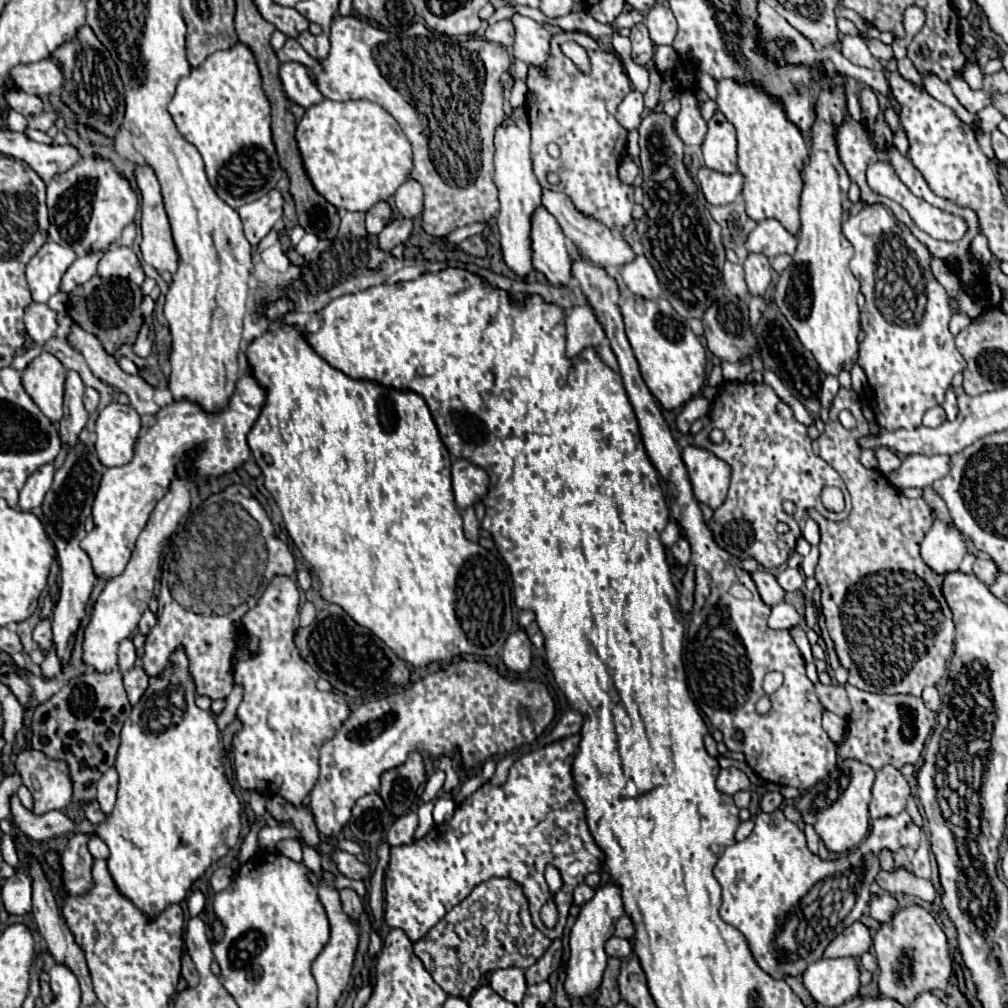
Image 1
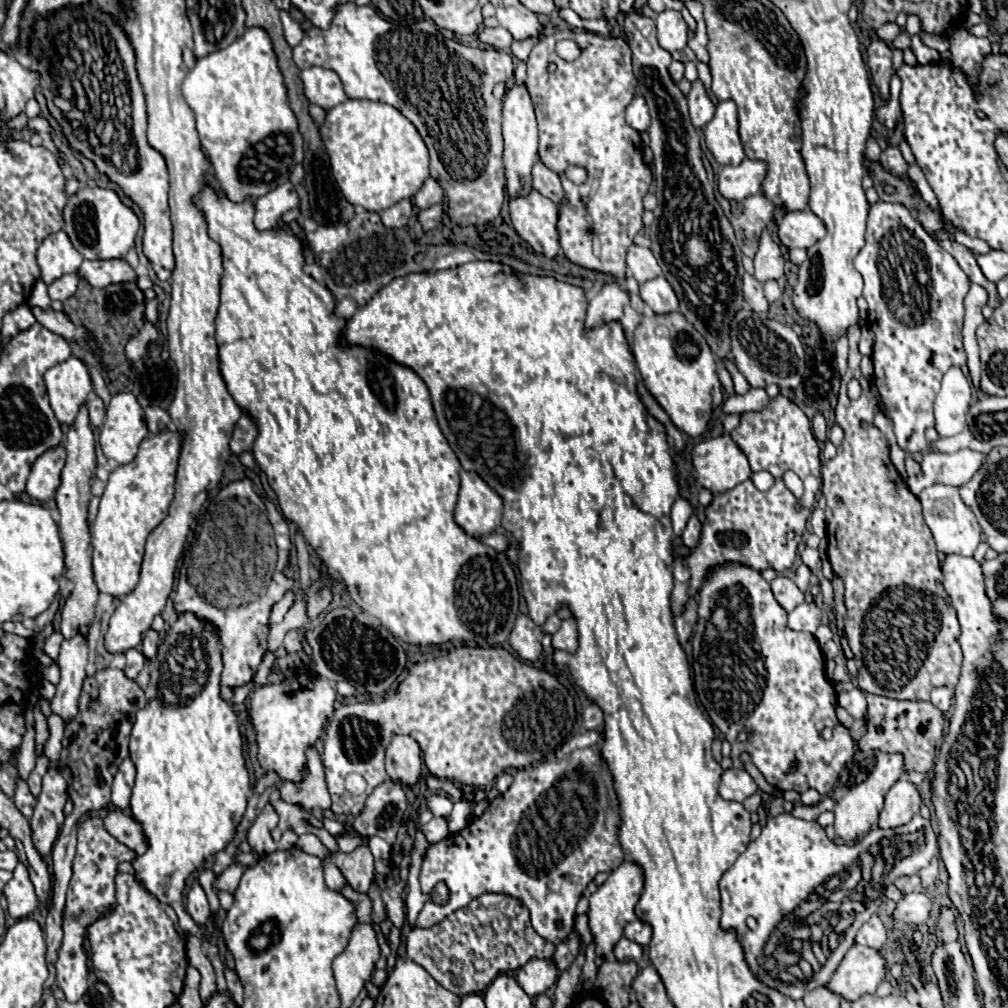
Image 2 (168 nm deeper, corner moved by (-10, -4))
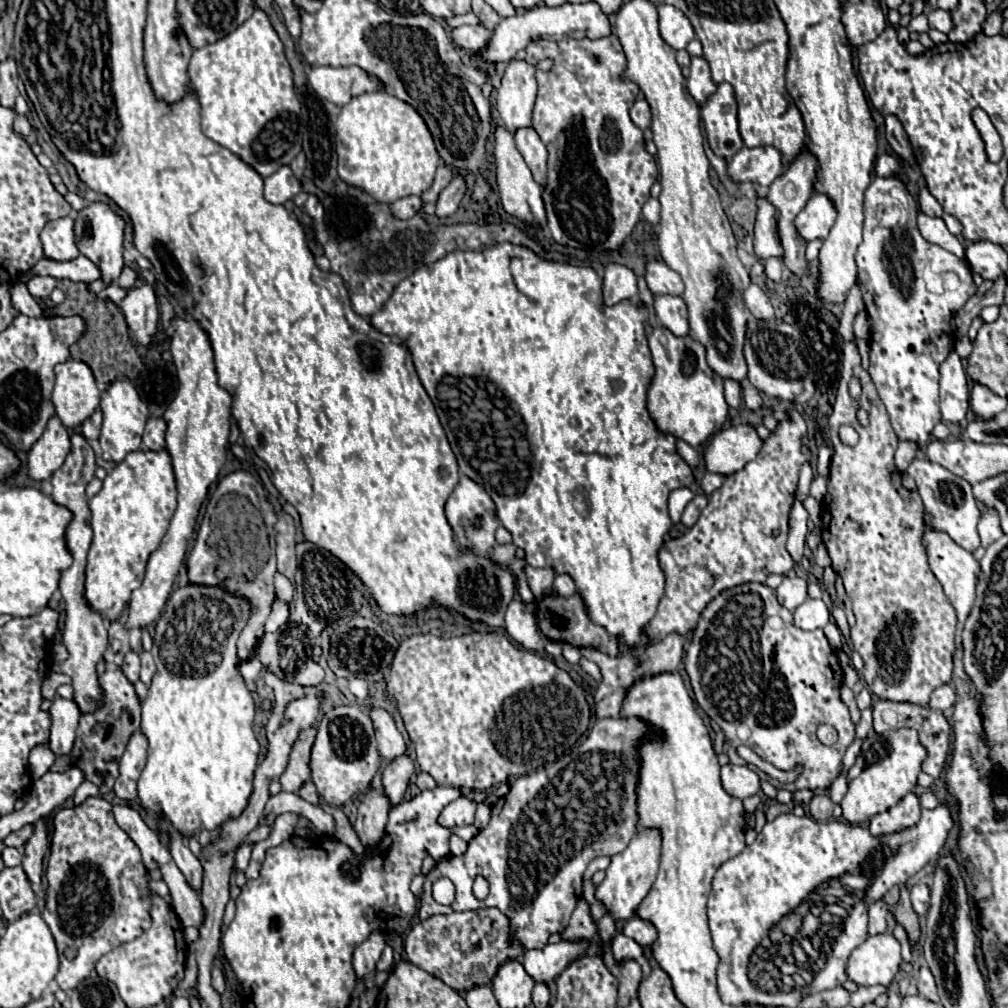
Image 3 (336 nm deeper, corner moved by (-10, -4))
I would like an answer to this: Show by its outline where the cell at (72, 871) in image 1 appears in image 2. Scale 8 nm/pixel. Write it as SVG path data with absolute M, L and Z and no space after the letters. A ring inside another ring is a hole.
M88 817L78 825L78 849L74 857L74 873L70 879L66 907L64 907L64 921L62 921L64 937L58 949L58 959L54 963L56 981L70 1003L78 1001L88 991L88 957L84 951L86 931L96 919L104 917L116 905L114 877L118 875L118 865L124 861L132 863L134 859L136 853L126 845L122 845L116 837L112 837L104 829L100 817Z

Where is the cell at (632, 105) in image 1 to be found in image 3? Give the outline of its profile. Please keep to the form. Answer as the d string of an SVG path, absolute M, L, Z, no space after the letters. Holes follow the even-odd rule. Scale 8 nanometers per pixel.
M640 95L638 99L636 99L636 103L632 105L632 109L630 109L630 119L632 119L632 123L636 125L636 127L640 127L640 129L646 129L646 127L650 127L650 107L648 107L648 103L646 103L646 99Z

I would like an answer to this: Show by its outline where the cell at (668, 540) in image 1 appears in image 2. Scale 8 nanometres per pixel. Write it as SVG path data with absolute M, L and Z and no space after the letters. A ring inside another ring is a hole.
M682 497L676 499L676 503L672 505L672 511L670 511L670 519L672 519L672 525L674 525L674 535L682 535L690 515L692 515L690 501L682 499Z

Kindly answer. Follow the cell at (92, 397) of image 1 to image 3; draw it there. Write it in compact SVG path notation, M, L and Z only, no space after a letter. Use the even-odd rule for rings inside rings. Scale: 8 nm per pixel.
M96 409L96 411L82 423L82 435L84 435L86 439L98 439L100 427L102 427L102 411Z

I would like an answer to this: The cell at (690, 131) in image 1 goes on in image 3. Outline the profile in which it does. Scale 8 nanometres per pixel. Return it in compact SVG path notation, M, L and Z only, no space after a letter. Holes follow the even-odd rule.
M694 57L690 65L690 77L688 77L688 91L694 97L698 105L704 105L716 91L716 85L710 77L710 67L704 57Z

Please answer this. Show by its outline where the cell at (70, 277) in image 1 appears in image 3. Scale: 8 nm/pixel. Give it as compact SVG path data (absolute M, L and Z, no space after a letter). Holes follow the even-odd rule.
M30 277L28 281L26 281L26 285L28 285L28 291L36 297L36 299L48 299L50 297L50 293L52 293L52 289L58 285L58 281L56 279L52 279L52 277Z

